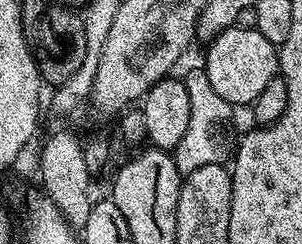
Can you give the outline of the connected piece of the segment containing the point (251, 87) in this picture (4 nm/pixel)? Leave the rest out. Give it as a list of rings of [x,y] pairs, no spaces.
[[[258,28],[226,29],[220,35],[216,35],[213,41],[205,46],[206,61],[204,68],[212,88],[231,107],[245,105],[250,107],[274,77],[279,76],[278,63],[279,46],[273,45]]]

